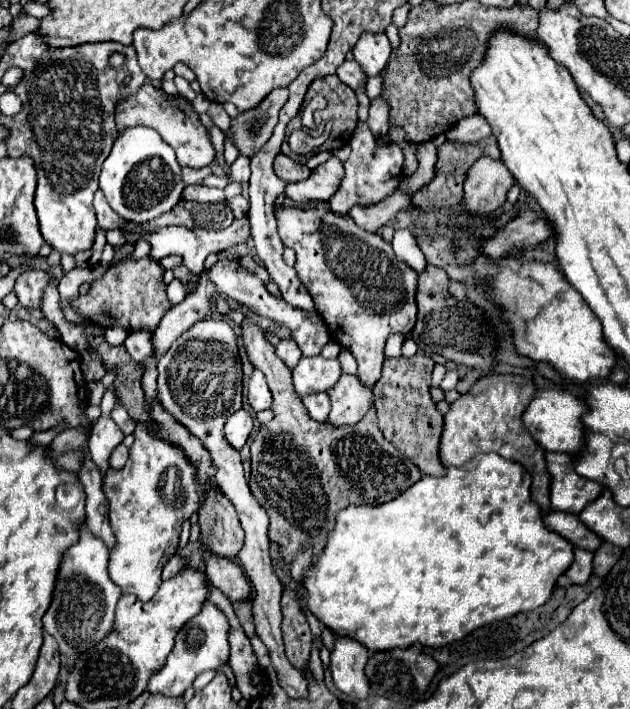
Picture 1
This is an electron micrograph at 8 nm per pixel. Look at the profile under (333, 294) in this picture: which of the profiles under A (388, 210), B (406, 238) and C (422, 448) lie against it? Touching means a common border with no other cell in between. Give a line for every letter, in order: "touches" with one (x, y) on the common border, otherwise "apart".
A: touches (359, 225)
B: touches (401, 260)
C: touches (380, 373)

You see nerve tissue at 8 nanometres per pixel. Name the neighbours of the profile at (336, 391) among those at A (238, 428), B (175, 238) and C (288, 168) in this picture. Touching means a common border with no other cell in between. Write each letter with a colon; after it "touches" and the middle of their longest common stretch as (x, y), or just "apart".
A: apart
B: apart
C: apart

